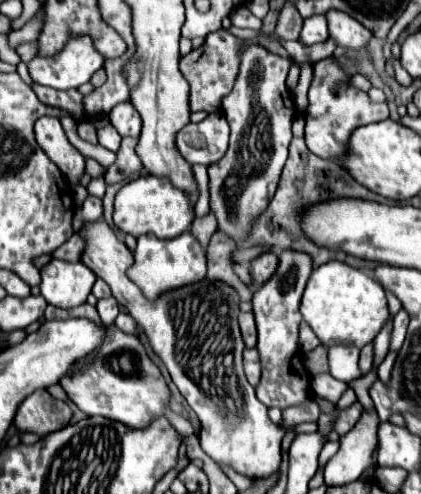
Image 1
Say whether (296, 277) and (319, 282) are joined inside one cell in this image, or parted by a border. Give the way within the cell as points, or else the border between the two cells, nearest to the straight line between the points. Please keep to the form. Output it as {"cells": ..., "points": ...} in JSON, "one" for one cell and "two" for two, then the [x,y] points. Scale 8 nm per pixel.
{"cells":"two","points":[[302,321],[302,314],[300,311],[302,295],[305,291],[306,283],[309,281],[310,275],[312,274],[313,268]]}

